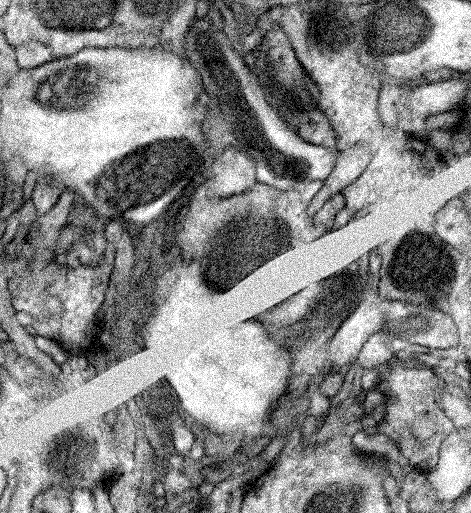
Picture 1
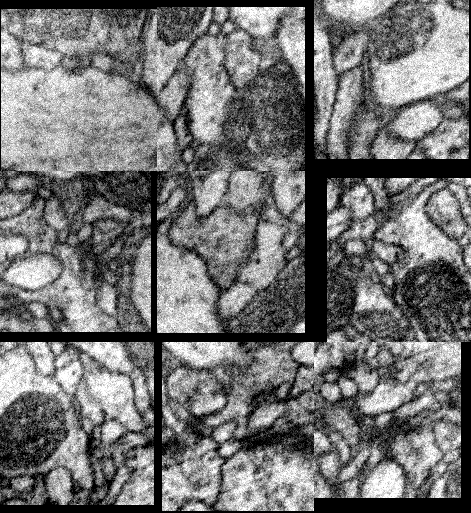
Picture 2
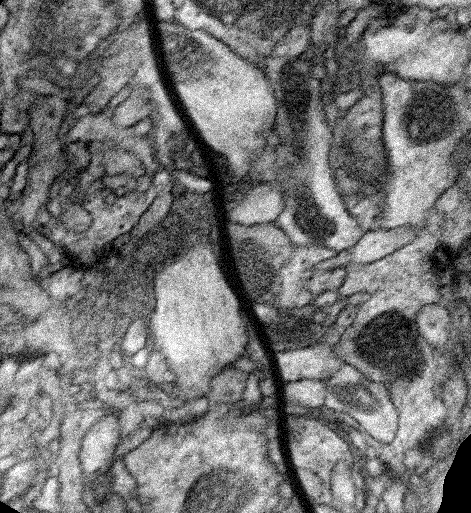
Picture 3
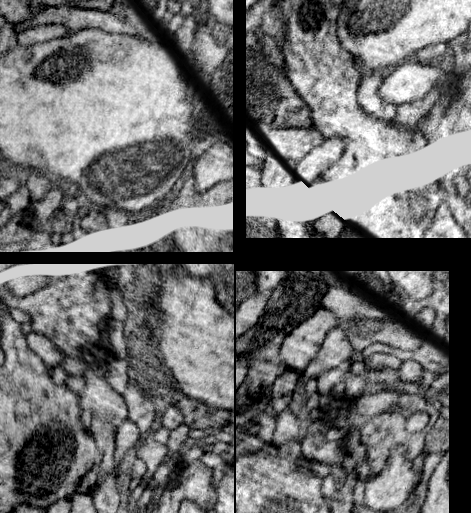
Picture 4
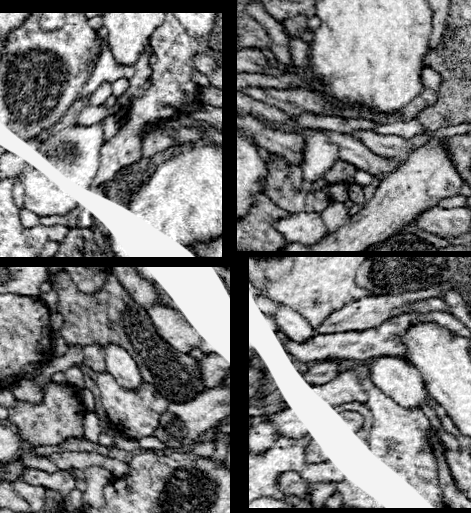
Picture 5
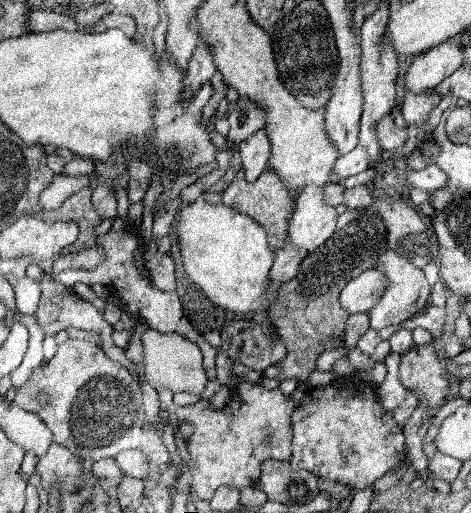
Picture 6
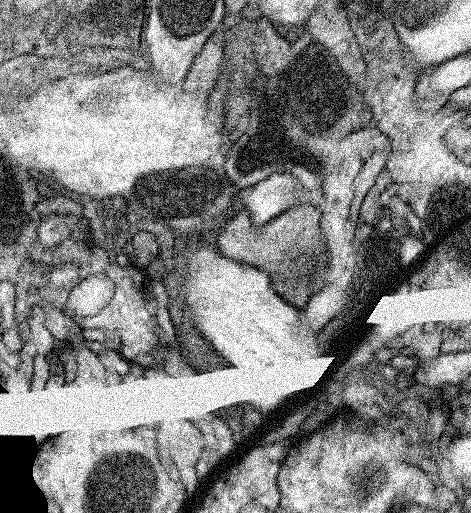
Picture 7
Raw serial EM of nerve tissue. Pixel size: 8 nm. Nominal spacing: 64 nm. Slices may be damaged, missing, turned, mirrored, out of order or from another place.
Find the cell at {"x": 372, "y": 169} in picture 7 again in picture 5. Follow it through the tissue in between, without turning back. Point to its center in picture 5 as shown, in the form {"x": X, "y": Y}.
{"x": 289, "y": 322}

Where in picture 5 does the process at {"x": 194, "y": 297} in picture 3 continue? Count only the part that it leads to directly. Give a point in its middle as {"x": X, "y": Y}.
{"x": 191, "y": 198}

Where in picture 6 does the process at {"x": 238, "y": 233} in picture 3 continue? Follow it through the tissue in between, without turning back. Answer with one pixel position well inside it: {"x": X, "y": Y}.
{"x": 269, "y": 203}

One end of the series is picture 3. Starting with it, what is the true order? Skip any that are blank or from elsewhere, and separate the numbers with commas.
3, 1, 4, 7, 2, 6, 5

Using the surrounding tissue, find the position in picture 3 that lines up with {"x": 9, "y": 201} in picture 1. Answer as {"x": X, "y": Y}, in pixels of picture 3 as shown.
{"x": 91, "y": 103}

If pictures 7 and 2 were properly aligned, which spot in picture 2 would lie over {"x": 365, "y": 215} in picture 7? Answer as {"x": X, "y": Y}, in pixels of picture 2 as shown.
{"x": 332, "y": 252}

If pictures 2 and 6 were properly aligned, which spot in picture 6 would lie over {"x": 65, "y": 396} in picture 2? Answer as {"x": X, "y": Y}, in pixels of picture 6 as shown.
{"x": 133, "y": 373}

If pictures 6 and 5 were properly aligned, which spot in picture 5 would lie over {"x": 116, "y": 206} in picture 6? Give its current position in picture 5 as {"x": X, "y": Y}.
{"x": 251, "y": 76}

